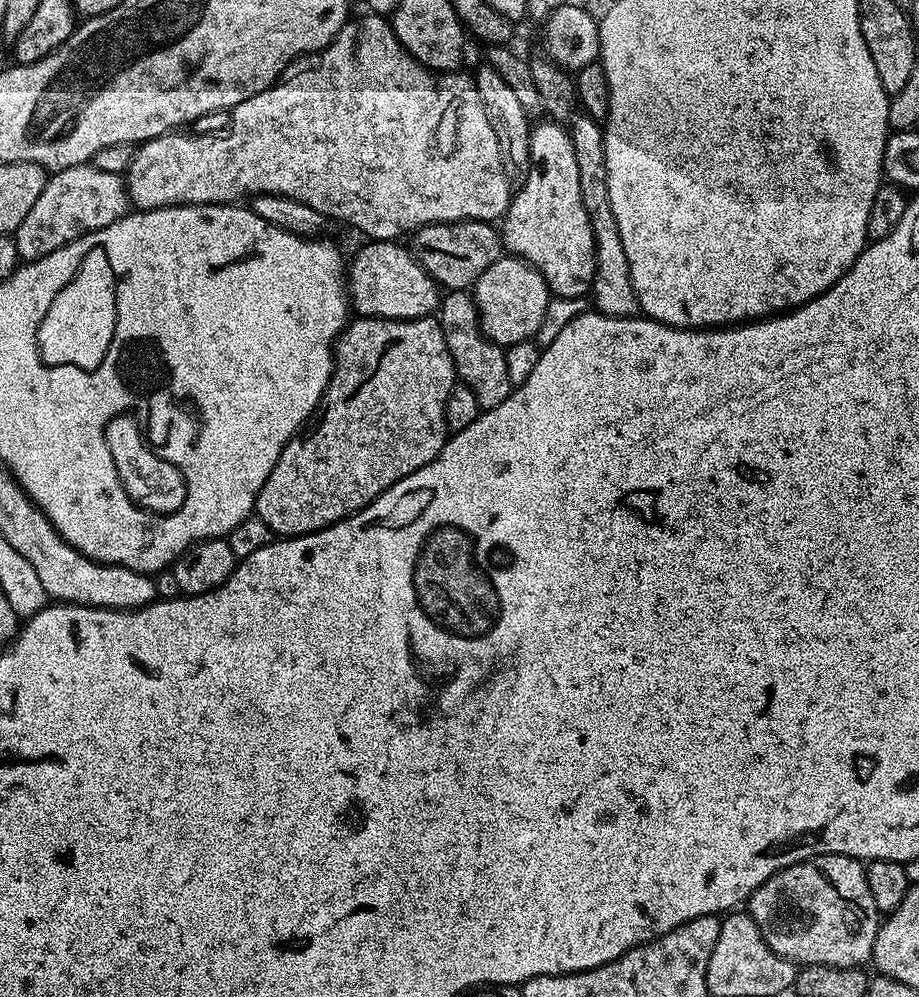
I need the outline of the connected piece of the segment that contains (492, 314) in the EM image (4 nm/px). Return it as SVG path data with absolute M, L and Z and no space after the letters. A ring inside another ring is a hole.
M502 254L476 280L470 289L476 299L480 315L480 329L498 345L507 346L514 342L531 340L546 318L546 306L550 293L542 274L519 256Z

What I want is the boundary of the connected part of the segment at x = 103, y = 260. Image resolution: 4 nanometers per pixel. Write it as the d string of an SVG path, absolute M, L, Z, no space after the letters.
M92 248L90 254L82 258L78 274L74 274L74 278L58 290L58 298L50 302L50 310L46 310L46 318L42 318L42 326L38 330L38 350L44 363L76 364L92 360L91 363L97 365L106 358L116 325L117 279L114 266L110 266L110 258L106 258L106 250Z

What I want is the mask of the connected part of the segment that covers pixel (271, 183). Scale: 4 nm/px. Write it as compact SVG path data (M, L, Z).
M356 18L349 19L328 47L319 53L318 59L320 61L313 68L308 68L297 76L289 75L262 94L254 94L254 98L246 98L246 102L231 109L232 121L228 124L228 132L220 132L217 136L212 132L206 133L205 136L165 134L143 141L133 151L132 161L126 173L129 201L137 209L147 210L175 208L178 204L230 204L243 201L243 196L251 198L259 192L265 192L306 202L306 206L318 210L318 214L327 216L329 221L341 220L342 223L357 228L369 241L399 241L428 224L452 224L456 220L496 222L508 211L508 203L514 195L514 186L512 188L511 182L508 181L510 173L504 166L502 150L498 146L498 134L494 134L490 118L486 118L486 106L478 94L475 79L469 73L467 76L464 70L457 70L437 74L421 65L403 48L391 23L363 24Z

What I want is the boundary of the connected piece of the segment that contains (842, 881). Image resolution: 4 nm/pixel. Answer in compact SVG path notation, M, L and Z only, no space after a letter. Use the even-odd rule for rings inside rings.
M814 856L776 872L746 901L746 911L754 918L762 938L774 954L797 966L821 964L839 968L858 968L872 960L872 947L882 923L882 913L876 908L866 882L865 865L853 856Z

